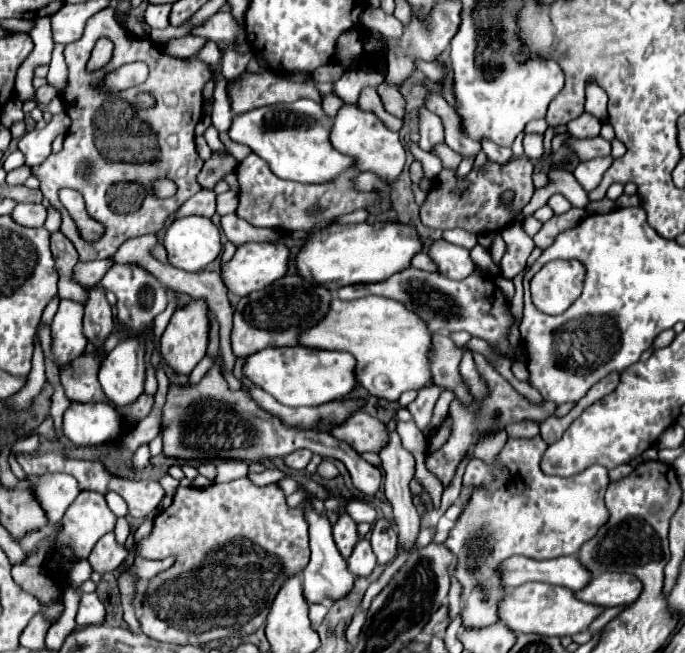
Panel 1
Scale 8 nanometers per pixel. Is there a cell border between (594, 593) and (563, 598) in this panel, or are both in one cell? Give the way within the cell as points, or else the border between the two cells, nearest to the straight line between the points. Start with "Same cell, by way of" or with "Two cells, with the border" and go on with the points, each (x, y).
Two cells, with the border (575, 592), (576, 597), (579, 597), (580, 601), (585, 601), (586, 603), (591, 603), (594, 605), (601, 605), (605, 608)

